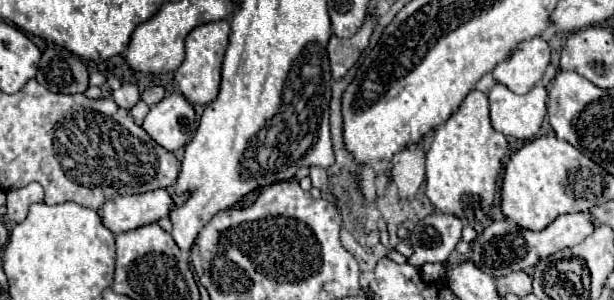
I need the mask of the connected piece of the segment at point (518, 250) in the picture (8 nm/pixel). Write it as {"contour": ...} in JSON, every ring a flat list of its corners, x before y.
{"contour":[[569,213,563,217,557,217,547,229,543,231,527,231,515,225,513,221,495,221,491,223,479,237,477,241,471,243,471,261,481,267,485,273,499,277,499,275,509,275,511,271,523,271,533,267,539,259,549,257,565,247,575,247,581,243,587,235,593,233,597,225,591,221,589,213]]}

